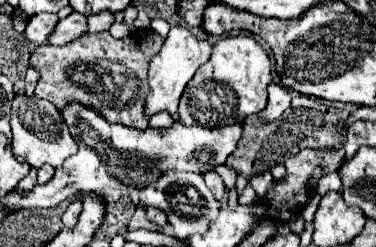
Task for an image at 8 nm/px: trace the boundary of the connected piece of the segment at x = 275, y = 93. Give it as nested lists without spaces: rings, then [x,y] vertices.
[[[271,83],[271,85],[267,87],[267,93],[269,93],[267,107],[259,113],[259,121],[261,121],[261,123],[271,123],[271,121],[275,121],[275,119],[291,105],[291,95],[289,95],[281,85]]]

